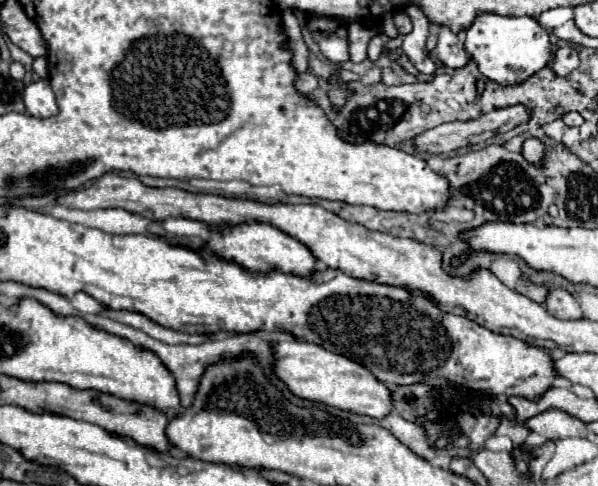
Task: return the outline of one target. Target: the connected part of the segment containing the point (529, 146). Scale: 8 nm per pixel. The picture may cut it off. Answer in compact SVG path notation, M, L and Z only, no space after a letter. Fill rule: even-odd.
M528 138L522 146L522 154L528 162L540 162L540 158L544 156L544 144L540 144L536 138Z

